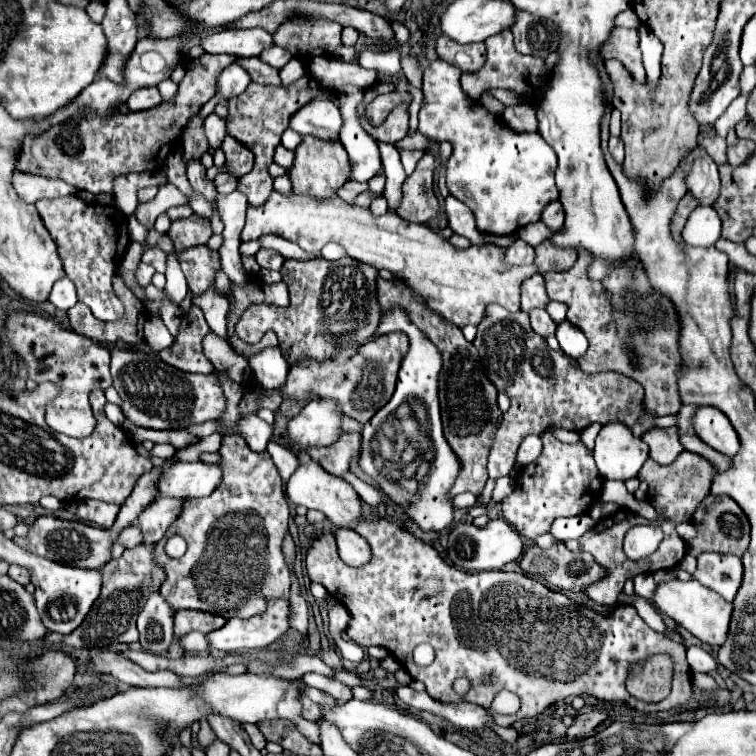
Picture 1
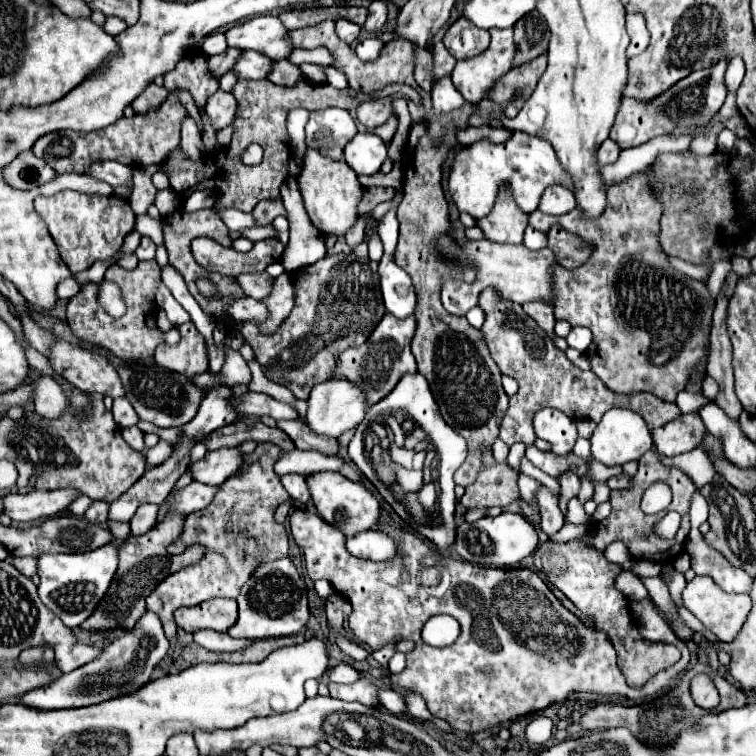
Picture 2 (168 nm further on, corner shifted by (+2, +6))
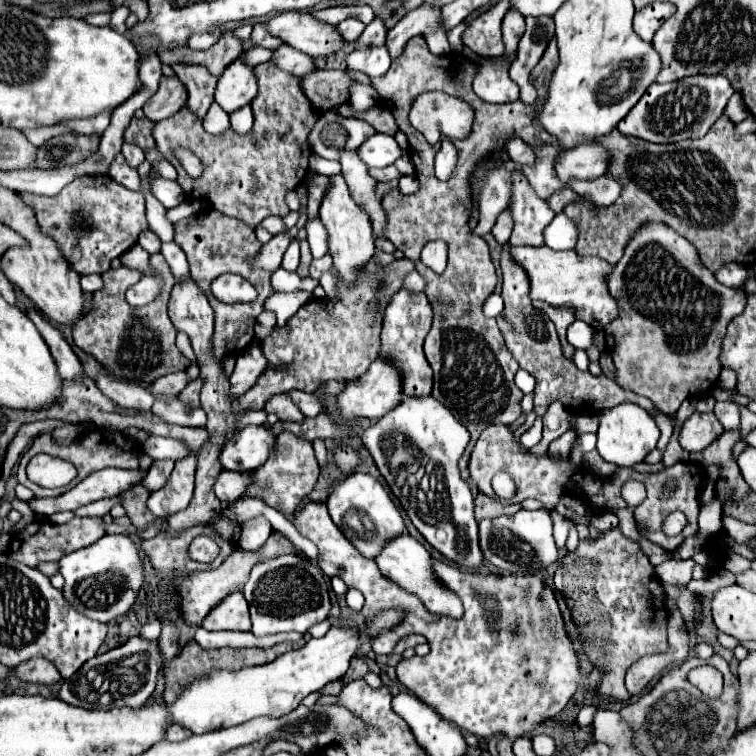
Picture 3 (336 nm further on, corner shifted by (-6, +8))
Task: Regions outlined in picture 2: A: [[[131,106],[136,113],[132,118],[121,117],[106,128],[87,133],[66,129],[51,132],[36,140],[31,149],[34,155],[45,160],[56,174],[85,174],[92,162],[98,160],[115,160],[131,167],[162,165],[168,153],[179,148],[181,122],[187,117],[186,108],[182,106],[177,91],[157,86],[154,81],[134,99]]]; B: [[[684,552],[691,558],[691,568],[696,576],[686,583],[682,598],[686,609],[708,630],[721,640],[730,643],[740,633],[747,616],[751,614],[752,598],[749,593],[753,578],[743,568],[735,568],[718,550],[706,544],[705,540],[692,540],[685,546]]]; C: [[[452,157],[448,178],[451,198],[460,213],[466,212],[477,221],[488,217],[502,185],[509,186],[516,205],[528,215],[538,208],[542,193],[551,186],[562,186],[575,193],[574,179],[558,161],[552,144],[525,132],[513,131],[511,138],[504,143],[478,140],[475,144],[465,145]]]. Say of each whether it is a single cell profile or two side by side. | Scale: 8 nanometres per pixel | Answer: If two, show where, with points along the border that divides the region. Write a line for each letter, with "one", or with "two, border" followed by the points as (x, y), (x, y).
A: two, border (170, 89), (167, 97), (155, 109), (136, 114)
B: two, border (696, 575), (708, 575), (726, 591), (748, 594)
C: one

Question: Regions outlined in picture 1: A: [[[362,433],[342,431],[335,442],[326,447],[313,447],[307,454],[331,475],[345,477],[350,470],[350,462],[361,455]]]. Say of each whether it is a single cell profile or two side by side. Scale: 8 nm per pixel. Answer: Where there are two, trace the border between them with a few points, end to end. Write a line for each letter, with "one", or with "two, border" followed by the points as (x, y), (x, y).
A: one

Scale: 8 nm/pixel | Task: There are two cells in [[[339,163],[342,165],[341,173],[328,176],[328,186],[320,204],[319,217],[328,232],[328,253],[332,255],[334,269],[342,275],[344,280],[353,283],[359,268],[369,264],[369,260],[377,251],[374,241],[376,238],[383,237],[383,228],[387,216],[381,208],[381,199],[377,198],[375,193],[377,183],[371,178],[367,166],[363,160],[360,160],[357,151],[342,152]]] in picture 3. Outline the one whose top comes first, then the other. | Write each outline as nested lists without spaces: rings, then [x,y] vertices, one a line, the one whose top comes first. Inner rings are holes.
[[[344,151],[339,158],[341,174],[348,184],[348,189],[356,199],[357,204],[363,206],[365,213],[372,221],[372,231],[375,239],[383,237],[383,228],[387,216],[381,208],[381,199],[375,193],[376,181],[371,178],[369,170],[357,151]]]
[[[341,173],[328,176],[328,180],[327,190],[319,208],[319,217],[328,232],[328,253],[332,255],[334,269],[344,280],[353,283],[359,268],[369,264],[369,260],[377,251],[374,246],[372,221],[363,206],[356,203]]]

